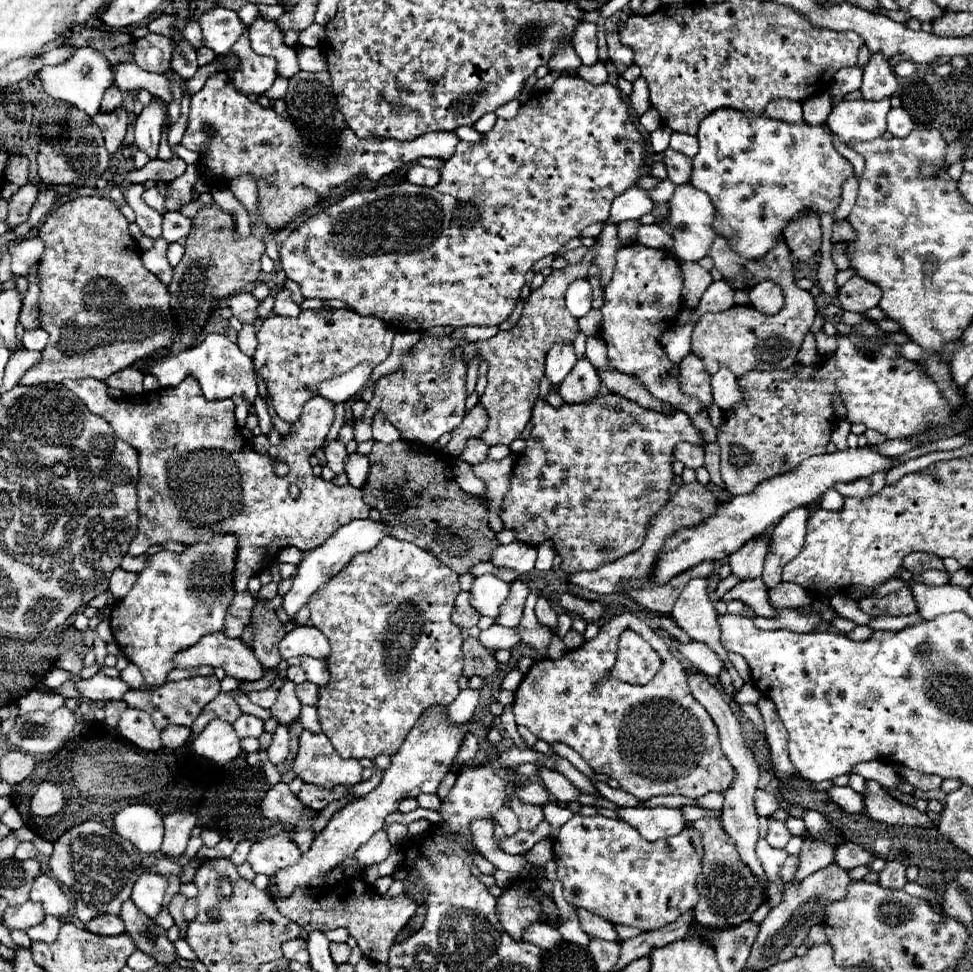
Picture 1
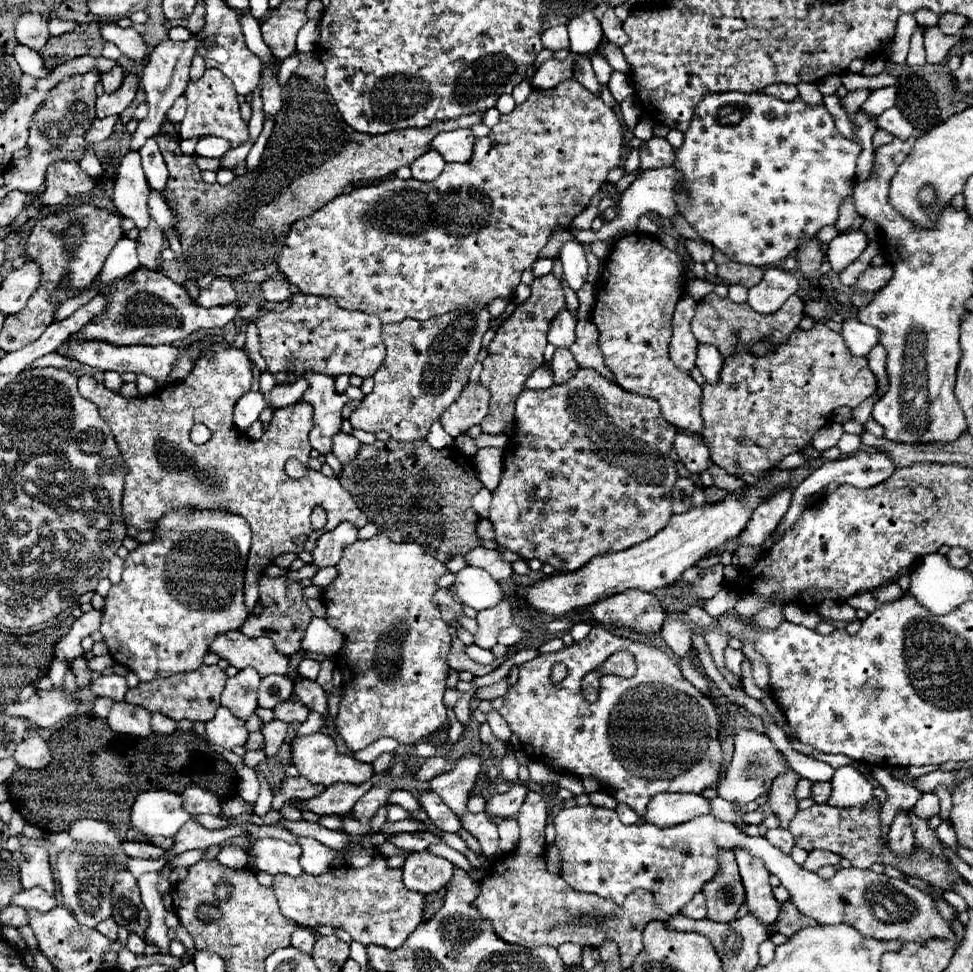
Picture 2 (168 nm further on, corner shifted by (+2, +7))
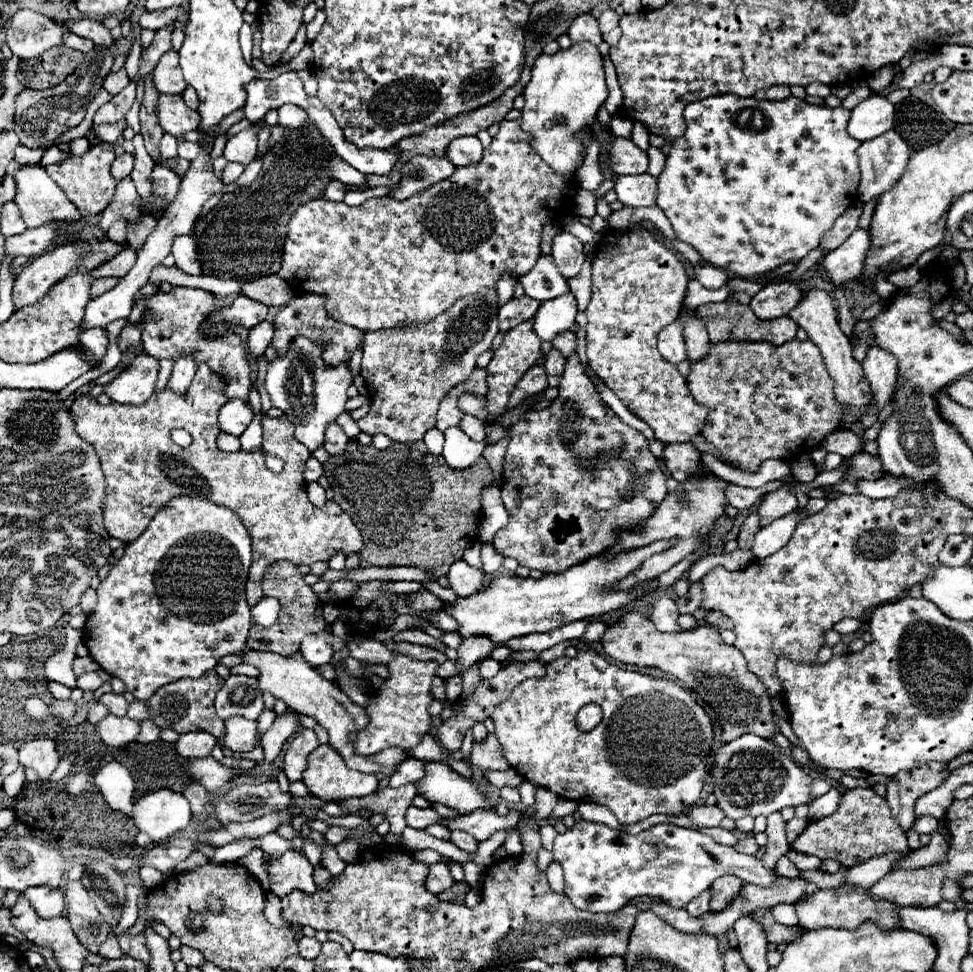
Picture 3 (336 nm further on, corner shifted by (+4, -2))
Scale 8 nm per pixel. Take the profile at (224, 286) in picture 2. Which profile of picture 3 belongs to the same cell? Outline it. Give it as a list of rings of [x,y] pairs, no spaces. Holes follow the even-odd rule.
[[[174,287],[170,293],[156,293],[146,301],[146,309],[154,313],[154,319],[150,319],[144,325],[142,331],[142,343],[144,351],[156,359],[176,359],[180,355],[194,355],[198,363],[206,361],[212,365],[214,371],[224,373],[228,377],[226,395],[228,399],[242,399],[248,401],[248,391],[252,387],[250,379],[250,365],[246,361],[246,353],[240,345],[240,337],[234,333],[226,333],[218,339],[206,339],[198,331],[198,321],[204,321],[218,305],[218,297],[214,293],[202,291],[202,289],[188,289],[188,287]]]

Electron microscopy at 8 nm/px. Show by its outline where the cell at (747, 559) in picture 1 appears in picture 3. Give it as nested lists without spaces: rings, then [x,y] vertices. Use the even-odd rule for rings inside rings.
[[[782,487],[782,489],[778,489],[778,491],[768,493],[768,495],[762,499],[760,507],[758,507],[760,527],[766,527],[766,525],[770,525],[774,519],[792,513],[796,507],[798,507],[798,503],[796,503],[796,497],[794,497],[794,493],[792,493],[790,489]]]

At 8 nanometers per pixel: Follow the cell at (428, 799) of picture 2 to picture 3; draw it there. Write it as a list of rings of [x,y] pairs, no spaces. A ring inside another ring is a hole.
[[[450,831],[450,841],[460,847],[462,851],[468,851],[468,853],[474,853],[476,851],[476,839],[470,837],[468,833],[460,833],[460,831]]]

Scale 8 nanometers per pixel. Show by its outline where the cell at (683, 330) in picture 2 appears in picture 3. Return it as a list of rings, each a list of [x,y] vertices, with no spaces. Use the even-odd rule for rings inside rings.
[[[680,315],[674,323],[666,325],[658,335],[658,351],[672,365],[686,361],[686,345],[684,345],[684,335],[682,335],[684,321],[686,319]]]

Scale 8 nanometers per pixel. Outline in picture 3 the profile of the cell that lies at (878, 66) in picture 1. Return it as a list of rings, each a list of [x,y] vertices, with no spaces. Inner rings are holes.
[[[716,95],[716,97],[706,97],[694,103],[686,105],[684,119],[686,119],[686,133],[678,139],[672,141],[672,149],[666,159],[666,167],[658,177],[658,193],[656,193],[656,203],[660,209],[666,213],[670,219],[676,237],[688,245],[692,245],[704,261],[722,267],[726,271],[732,271],[740,277],[754,277],[754,275],[764,275],[768,271],[778,269],[780,265],[792,261],[792,259],[802,259],[806,257],[812,249],[816,249],[826,235],[826,231],[832,229],[834,221],[852,205],[854,197],[858,197],[858,186],[860,183],[860,169],[858,169],[858,157],[856,149],[860,147],[860,141],[848,135],[846,125],[848,125],[850,111],[846,107],[828,107],[828,105],[810,105],[802,99],[788,97],[784,101],[758,101],[754,97],[742,99],[736,95]]]

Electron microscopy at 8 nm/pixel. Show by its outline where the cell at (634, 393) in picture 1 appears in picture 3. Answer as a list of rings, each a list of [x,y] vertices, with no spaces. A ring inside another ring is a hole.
[[[566,331],[566,333],[558,335],[558,337],[552,341],[552,345],[554,345],[554,349],[558,349],[564,357],[570,357],[572,353],[576,353],[576,341],[578,341],[578,335],[572,333],[572,331]]]

